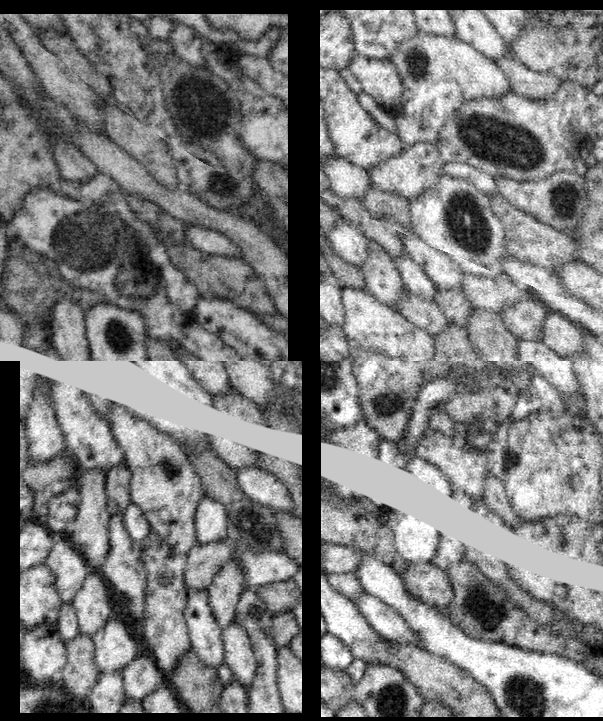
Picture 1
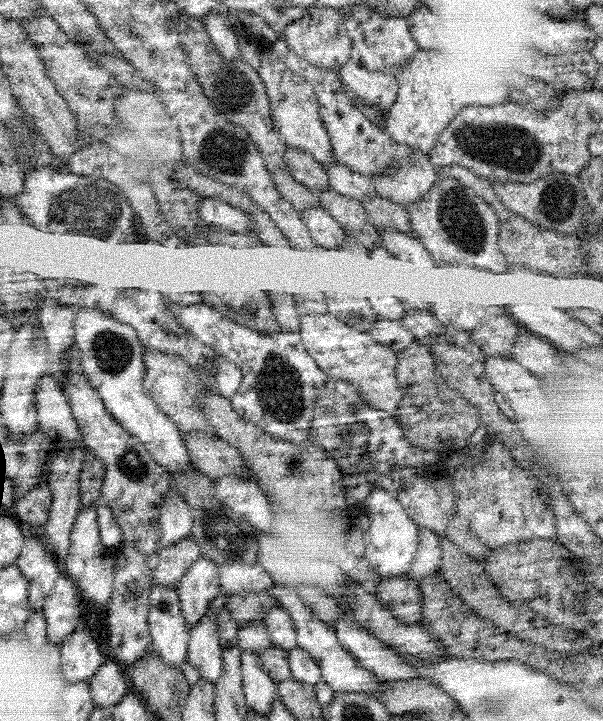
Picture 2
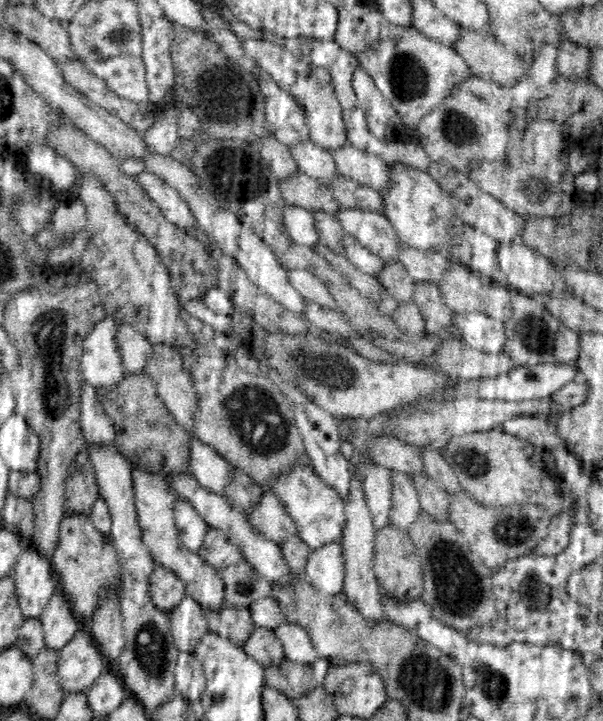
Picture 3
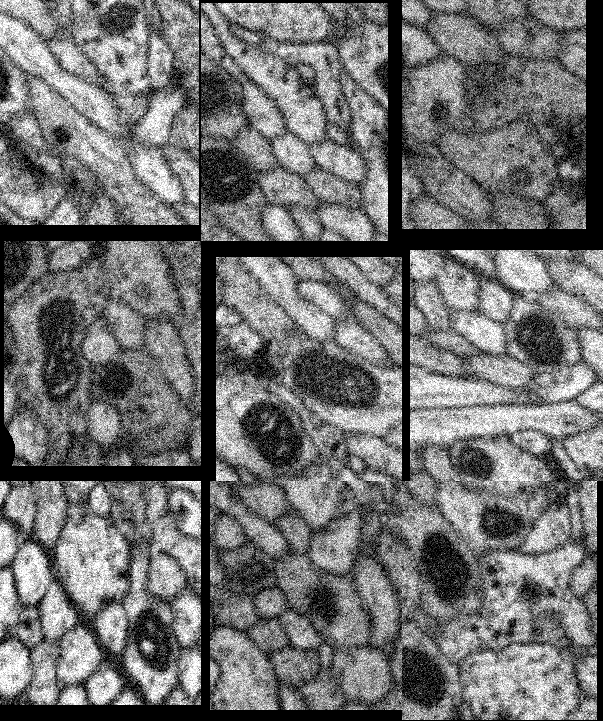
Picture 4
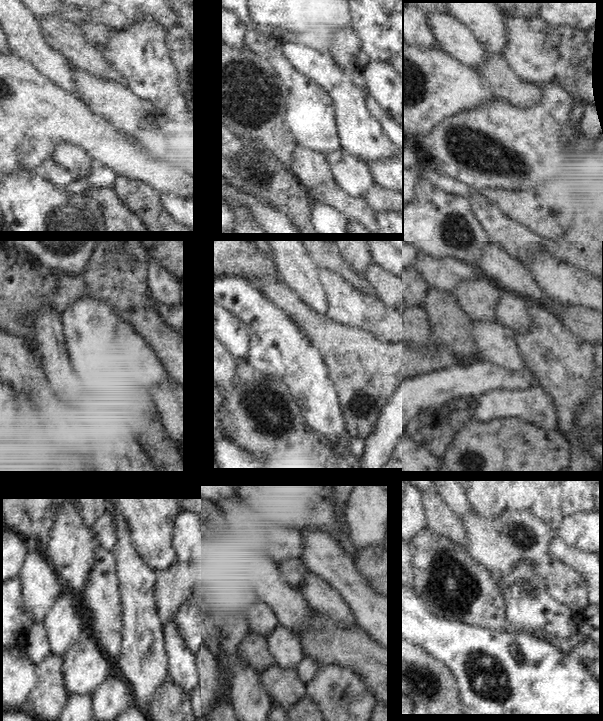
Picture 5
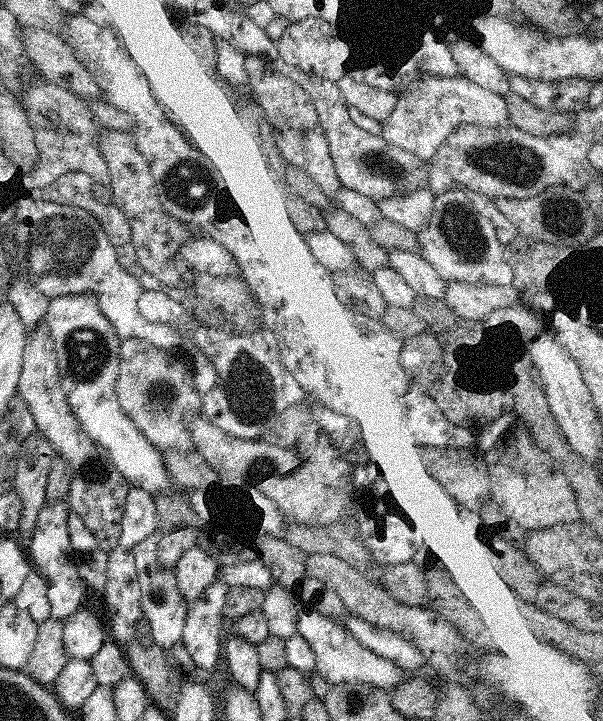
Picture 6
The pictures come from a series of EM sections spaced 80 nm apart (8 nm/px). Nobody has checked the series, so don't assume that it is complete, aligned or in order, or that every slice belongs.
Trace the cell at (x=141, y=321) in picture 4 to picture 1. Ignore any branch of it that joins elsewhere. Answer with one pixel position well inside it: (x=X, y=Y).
(x=204, y=362)

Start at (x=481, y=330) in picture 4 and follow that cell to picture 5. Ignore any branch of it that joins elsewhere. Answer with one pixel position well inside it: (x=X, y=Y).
(x=496, y=343)

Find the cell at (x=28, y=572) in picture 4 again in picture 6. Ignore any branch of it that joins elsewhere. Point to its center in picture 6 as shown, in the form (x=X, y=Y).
(x=8, y=560)

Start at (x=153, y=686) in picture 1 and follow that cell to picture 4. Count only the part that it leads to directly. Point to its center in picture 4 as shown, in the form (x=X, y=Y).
(x=104, y=687)

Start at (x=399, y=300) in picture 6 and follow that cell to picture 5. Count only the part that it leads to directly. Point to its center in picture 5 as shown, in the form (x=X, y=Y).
(x=384, y=252)

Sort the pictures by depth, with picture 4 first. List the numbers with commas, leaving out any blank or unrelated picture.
4, 3, 5, 1, 2, 6

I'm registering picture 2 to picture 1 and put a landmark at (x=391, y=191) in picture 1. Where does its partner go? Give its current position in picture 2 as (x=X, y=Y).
(x=383, y=189)

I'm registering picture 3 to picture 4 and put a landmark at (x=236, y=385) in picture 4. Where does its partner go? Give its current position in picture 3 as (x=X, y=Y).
(x=222, y=369)

